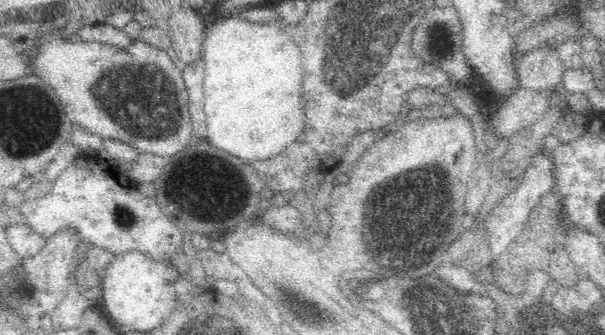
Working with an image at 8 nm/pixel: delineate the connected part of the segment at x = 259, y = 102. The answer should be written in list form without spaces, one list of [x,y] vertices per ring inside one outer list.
[[[223,18],[207,26],[203,42],[205,58],[205,114],[207,130],[203,141],[229,152],[243,162],[267,160],[291,145],[305,126],[301,100],[301,50],[273,24],[249,24],[237,18]]]

